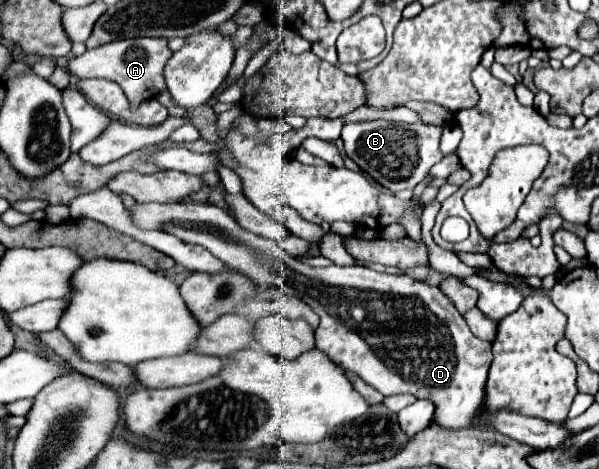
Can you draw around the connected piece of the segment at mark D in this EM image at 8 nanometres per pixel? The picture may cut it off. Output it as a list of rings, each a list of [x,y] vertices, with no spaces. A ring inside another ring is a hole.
[[[181,201],[181,203],[145,203],[135,205],[131,217],[143,229],[159,229],[187,243],[195,243],[211,251],[217,259],[227,263],[227,267],[247,275],[259,285],[273,285],[279,287],[285,295],[295,295],[305,301],[319,317],[321,323],[315,329],[315,347],[329,355],[329,359],[339,361],[347,371],[357,373],[365,383],[375,387],[383,395],[415,395],[417,399],[431,399],[435,405],[433,423],[447,429],[447,431],[461,431],[461,429],[479,429],[479,431],[497,431],[505,437],[521,441],[533,449],[555,449],[569,431],[563,429],[561,423],[549,423],[543,419],[527,417],[515,413],[511,409],[489,411],[487,407],[487,375],[491,367],[491,343],[471,335],[465,319],[451,307],[449,299],[433,285],[423,281],[415,281],[407,275],[387,275],[377,273],[367,267],[311,267],[291,255],[287,255],[273,239],[265,239],[241,229],[235,219],[221,207],[211,203],[195,203],[195,201]]]

